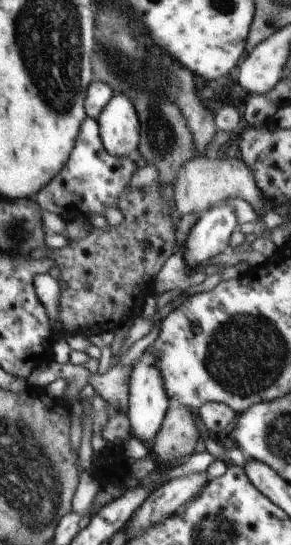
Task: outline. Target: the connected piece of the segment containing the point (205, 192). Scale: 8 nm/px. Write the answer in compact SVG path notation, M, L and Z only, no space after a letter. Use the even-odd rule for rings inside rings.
M197 156L186 162L177 175L174 187L171 189L174 195L177 210L182 216L192 213L208 211L211 207L227 201L229 198L240 198L250 203L250 206L261 217L265 215L263 197L257 191L257 185L250 168L244 160L236 157L208 158Z

